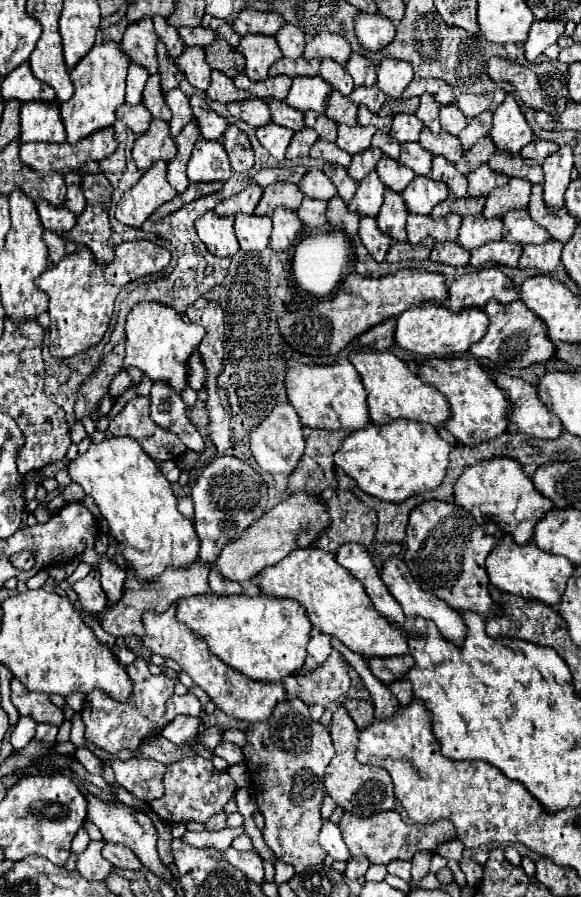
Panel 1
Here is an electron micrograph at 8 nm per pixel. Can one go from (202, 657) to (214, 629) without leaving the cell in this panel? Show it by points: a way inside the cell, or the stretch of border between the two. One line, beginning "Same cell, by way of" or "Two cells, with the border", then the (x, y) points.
Two cells, with the border (186, 625), (197, 637), (200, 637), (205, 642), (205, 645), (213, 655), (216, 655), (221, 661), (229, 665)

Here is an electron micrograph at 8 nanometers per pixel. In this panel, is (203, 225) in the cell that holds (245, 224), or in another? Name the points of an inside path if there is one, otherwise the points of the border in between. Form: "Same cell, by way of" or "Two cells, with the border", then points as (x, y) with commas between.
Two cells, with the border (235, 216), (234, 230), (240, 248)

